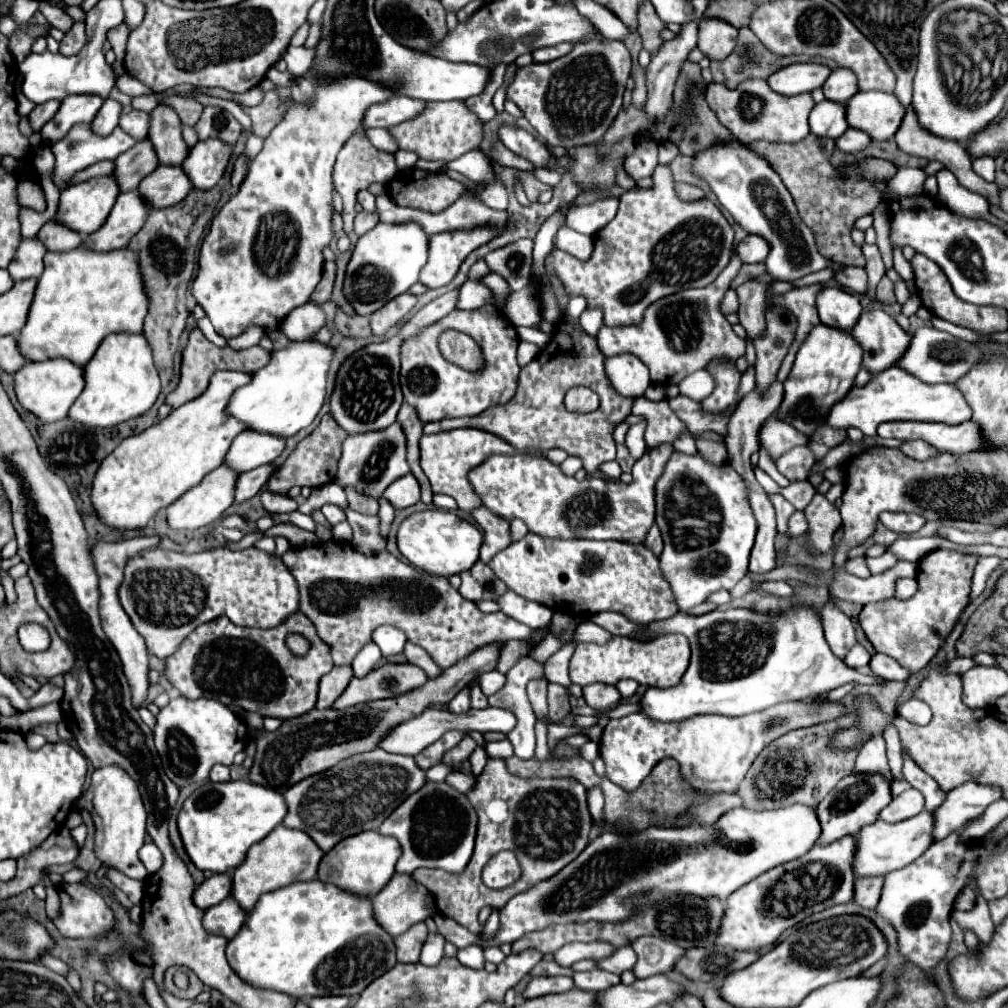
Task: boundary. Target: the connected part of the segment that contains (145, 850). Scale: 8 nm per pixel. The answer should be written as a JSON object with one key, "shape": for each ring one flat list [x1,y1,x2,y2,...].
{"shape":[[149,841,141,847,139,859,145,865,145,869,149,871,149,875,157,873,157,869,161,869,161,865,163,865,163,855,161,855,161,851,157,849,157,845,153,841]]}

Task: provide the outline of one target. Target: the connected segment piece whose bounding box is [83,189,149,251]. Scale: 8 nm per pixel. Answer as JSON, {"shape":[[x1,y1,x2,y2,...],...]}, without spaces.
{"shape":[[127,191,119,193,113,211,99,231,85,237,83,245,95,251,113,251,129,245,131,237,145,225,145,217,149,215,149,205,141,197,141,193]]}

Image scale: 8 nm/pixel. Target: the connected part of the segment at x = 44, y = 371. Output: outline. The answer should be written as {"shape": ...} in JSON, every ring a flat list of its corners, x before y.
{"shape":[[63,357,49,359,49,361,29,361,13,377,15,377,15,393,19,403,45,423,65,419,69,407,75,403,75,399,81,395,85,387,83,367,73,365,73,361]]}

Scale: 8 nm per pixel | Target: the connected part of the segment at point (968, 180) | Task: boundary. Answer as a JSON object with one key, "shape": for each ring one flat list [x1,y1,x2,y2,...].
{"shape":[[911,107,907,109,907,113,905,113,905,117,903,117,903,123,901,123,899,131,895,133,895,141,897,141,899,149,905,151,907,154,926,158,929,161,940,161,947,169,954,173,959,184,972,192,983,195,991,205,997,205,997,207,999,207,999,189,997,189,997,185,995,185,995,183,989,183,989,181,985,181,985,179,981,179,981,177,973,171,972,160,969,159,967,151,965,151,957,141,941,139,941,137,935,137,935,135,923,131,923,129,919,127,917,115,915,115,915,111,913,111]]}

